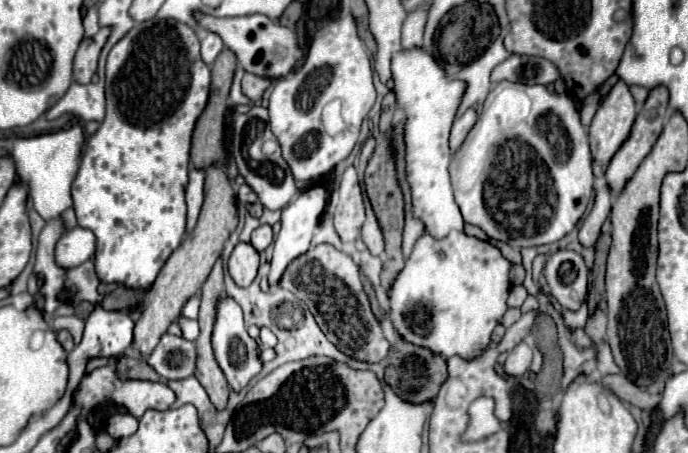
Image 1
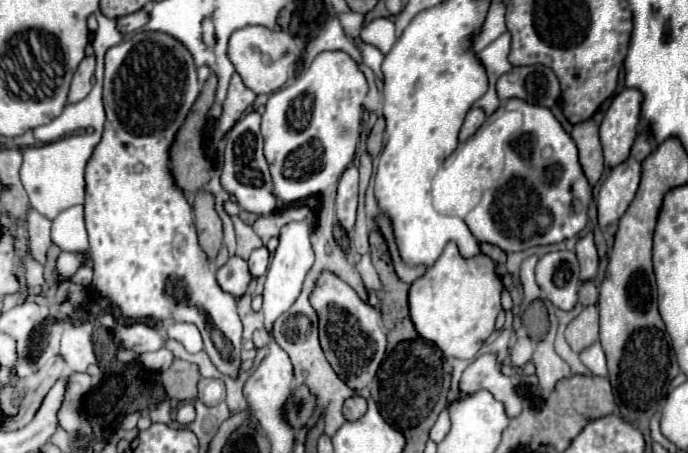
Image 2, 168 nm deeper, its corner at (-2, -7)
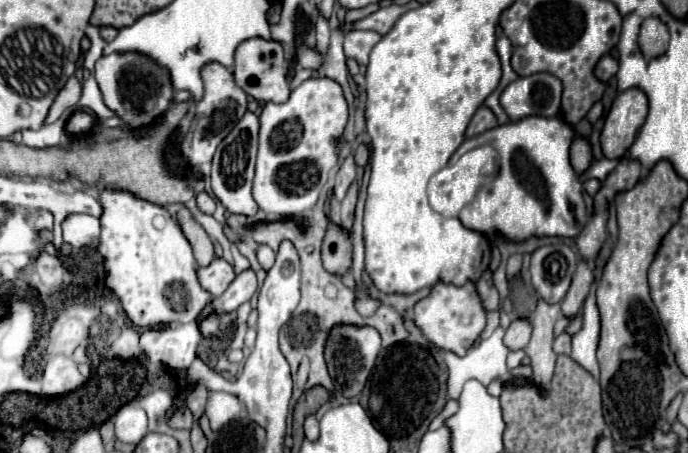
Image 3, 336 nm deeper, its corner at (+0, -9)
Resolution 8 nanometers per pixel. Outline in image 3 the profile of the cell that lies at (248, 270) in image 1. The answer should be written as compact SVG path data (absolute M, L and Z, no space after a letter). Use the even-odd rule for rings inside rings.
M215 259L211 265L197 269L197 279L207 293L211 293L213 297L219 297L235 279L235 271L227 261Z

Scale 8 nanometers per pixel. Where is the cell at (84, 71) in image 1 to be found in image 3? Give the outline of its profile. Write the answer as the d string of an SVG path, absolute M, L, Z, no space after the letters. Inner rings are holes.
M71 77L65 87L59 91L59 95L55 97L51 109L49 109L49 115L45 119L45 123L53 123L57 121L65 109L73 107L77 101L79 101L79 95L81 95L81 83L77 81L77 77Z

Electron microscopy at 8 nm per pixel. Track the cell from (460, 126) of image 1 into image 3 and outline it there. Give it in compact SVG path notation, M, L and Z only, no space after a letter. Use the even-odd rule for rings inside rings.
M479 107L477 109L477 113L473 115L473 119L471 119L471 123L469 123L469 127L467 127L467 133L465 133L465 137L469 139L469 137L475 137L475 135L481 135L483 131L489 131L489 129L493 129L497 125L497 119L495 119L495 115L493 115L493 111L489 109L489 107Z

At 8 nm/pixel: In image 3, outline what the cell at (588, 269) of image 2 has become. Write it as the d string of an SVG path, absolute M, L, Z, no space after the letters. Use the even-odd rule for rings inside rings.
M579 261L579 267L573 275L573 283L565 295L565 299L561 301L561 315L567 317L567 319L573 319L583 303L585 303L585 297L591 289L591 283L593 283L593 273L591 273L591 267L587 261Z

